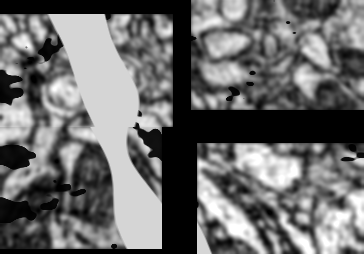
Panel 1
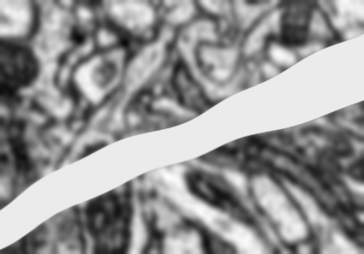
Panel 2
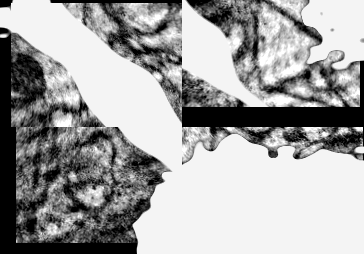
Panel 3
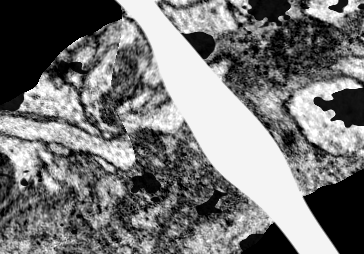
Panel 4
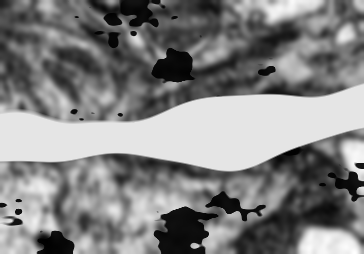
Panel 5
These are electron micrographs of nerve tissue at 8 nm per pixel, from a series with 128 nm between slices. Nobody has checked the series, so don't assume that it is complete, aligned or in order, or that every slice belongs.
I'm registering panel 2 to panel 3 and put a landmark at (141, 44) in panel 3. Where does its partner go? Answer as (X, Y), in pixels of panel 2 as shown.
(130, 69)

